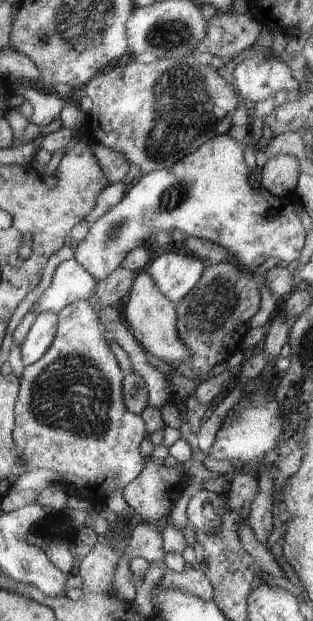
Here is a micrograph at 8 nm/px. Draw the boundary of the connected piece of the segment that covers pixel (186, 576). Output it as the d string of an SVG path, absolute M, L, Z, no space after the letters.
M186 565L181 573L166 568L165 577L158 584L157 589L159 588L184 589L207 601L216 596L216 588L207 573L190 565Z

